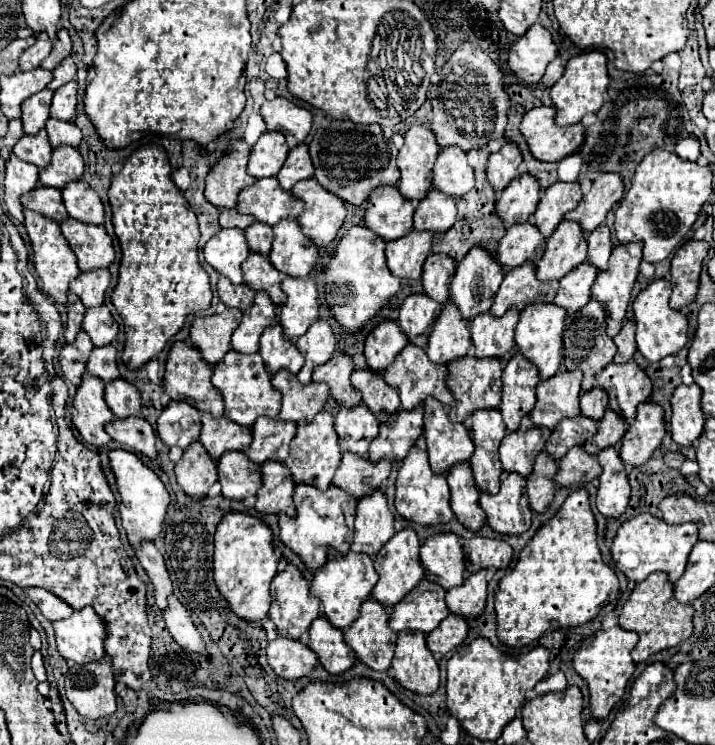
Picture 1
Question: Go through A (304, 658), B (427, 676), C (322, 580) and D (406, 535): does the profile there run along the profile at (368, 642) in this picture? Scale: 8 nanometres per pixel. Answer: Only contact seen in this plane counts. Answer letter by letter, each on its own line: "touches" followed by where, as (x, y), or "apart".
A: apart
B: touches (394, 649)
C: touches (358, 614)
D: touches (379, 602)

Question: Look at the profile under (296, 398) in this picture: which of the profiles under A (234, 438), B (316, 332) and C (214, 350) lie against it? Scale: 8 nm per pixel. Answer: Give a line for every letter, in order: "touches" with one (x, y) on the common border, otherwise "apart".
A: apart
B: touches (300, 382)
C: apart

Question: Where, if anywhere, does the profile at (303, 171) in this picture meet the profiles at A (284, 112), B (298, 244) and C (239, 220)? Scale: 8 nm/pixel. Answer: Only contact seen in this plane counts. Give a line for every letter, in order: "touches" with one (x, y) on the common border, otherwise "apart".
A: touches (298, 144)
B: apart
C: apart

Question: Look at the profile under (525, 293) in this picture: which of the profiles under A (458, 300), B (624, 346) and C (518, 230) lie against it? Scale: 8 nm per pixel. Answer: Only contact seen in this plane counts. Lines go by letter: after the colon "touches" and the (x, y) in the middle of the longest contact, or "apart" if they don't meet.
A: touches (496, 292)
B: apart
C: touches (521, 265)

